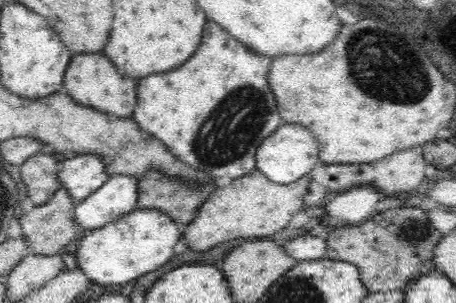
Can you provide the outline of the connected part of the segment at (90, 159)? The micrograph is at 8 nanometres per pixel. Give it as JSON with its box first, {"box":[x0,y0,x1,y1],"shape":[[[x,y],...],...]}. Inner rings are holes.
{"box":[59,153,109,202],"shape":[[[92,153],[76,154],[60,164],[59,179],[73,201],[82,202],[92,196],[109,179],[102,156]]]}

